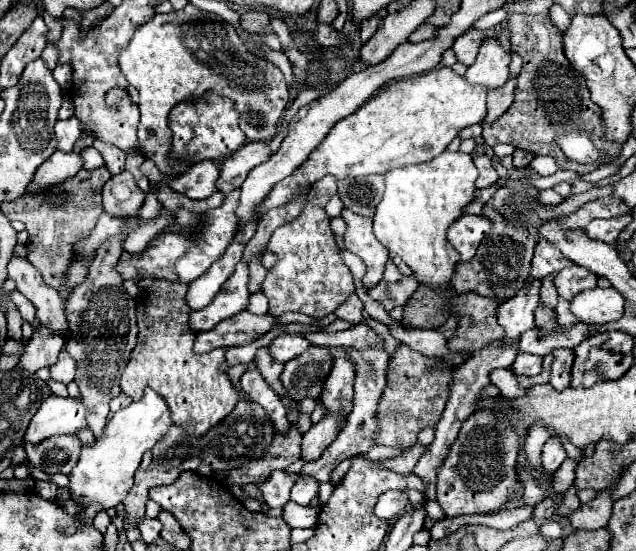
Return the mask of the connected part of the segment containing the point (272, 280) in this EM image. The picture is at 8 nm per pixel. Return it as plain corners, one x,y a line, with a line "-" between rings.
332,175
320,179
310,189
306,205
302,207
296,221
292,219
292,223
286,223
274,231
268,243
268,251
278,255
278,263
266,273
262,283
262,293
270,301
270,315
278,317
288,311
298,311
320,321
340,303
344,303
350,293
354,293
354,277
340,257
334,233
330,229
330,217
324,211
324,205
334,193
336,179

